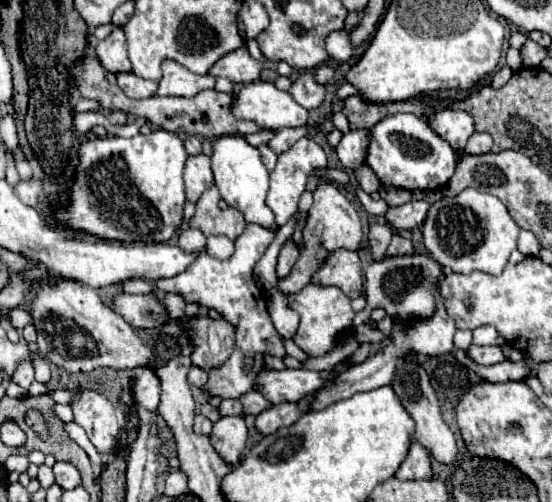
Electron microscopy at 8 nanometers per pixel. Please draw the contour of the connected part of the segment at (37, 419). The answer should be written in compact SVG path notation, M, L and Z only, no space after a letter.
M35 409L27 411L27 413L25 413L25 423L27 423L39 437L43 437L43 439L49 437L49 433L47 433L47 425L45 425L43 415L41 415L39 411L35 411Z

